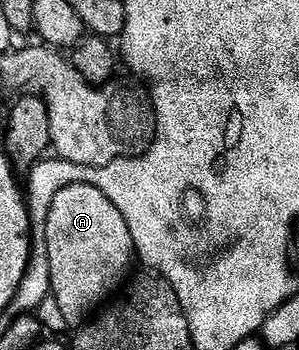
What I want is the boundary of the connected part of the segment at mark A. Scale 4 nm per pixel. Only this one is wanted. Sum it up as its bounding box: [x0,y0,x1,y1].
[41,185,137,326]

